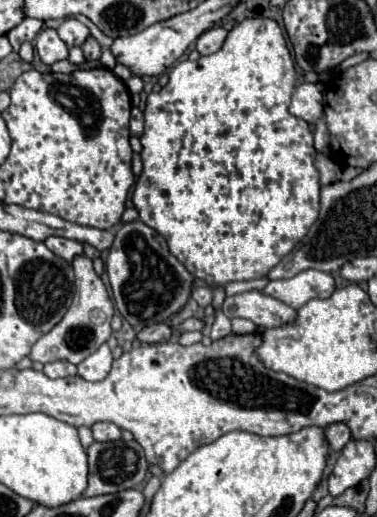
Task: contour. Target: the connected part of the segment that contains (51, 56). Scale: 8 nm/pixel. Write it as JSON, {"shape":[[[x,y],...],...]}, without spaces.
{"shape":[[[42,29],[38,35],[36,35],[36,51],[40,55],[40,59],[46,63],[46,65],[52,65],[60,59],[68,59],[68,47],[66,43],[58,37],[56,29]]]}

